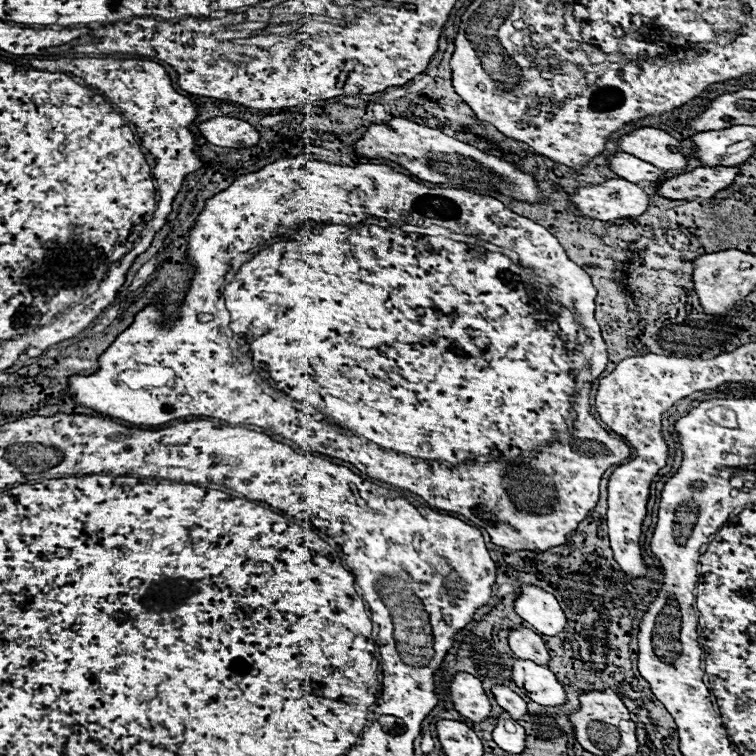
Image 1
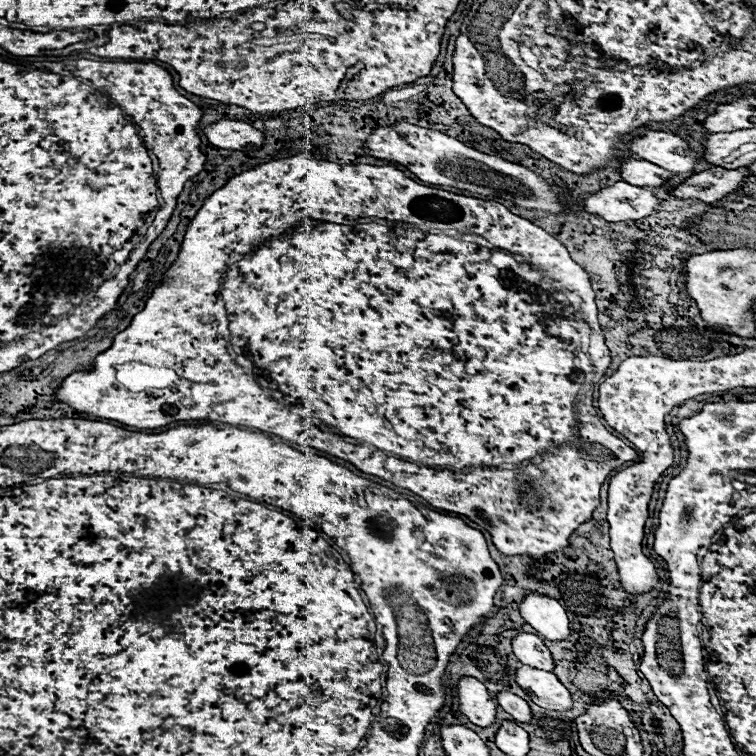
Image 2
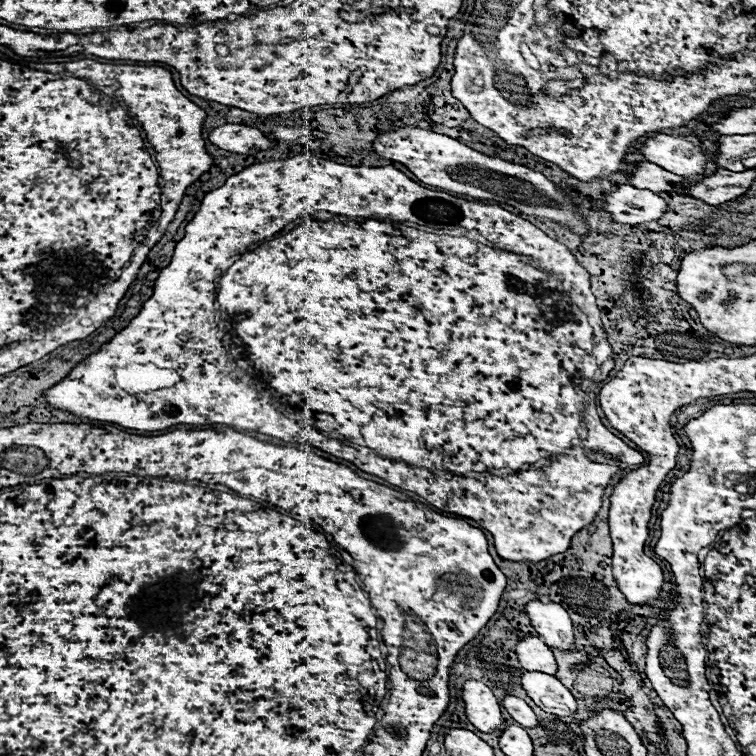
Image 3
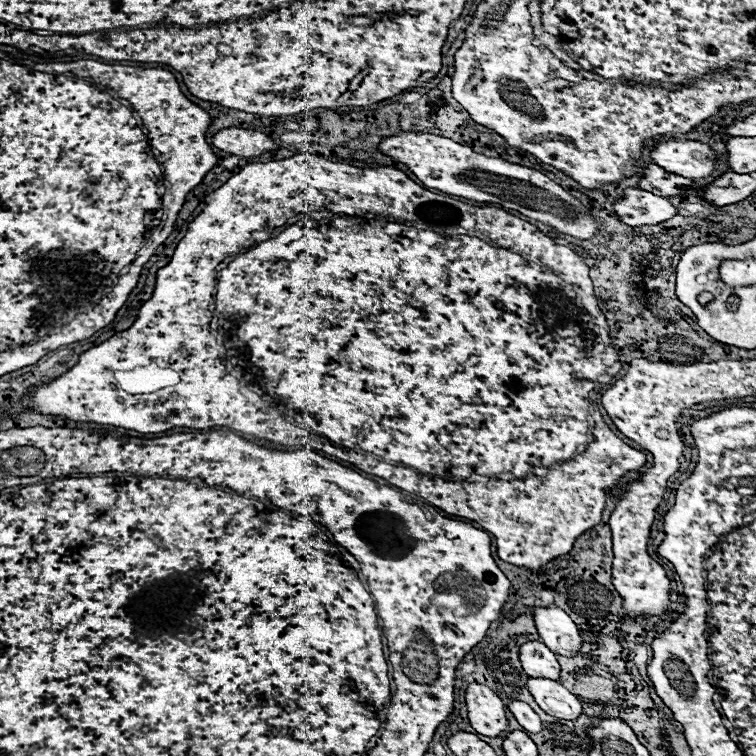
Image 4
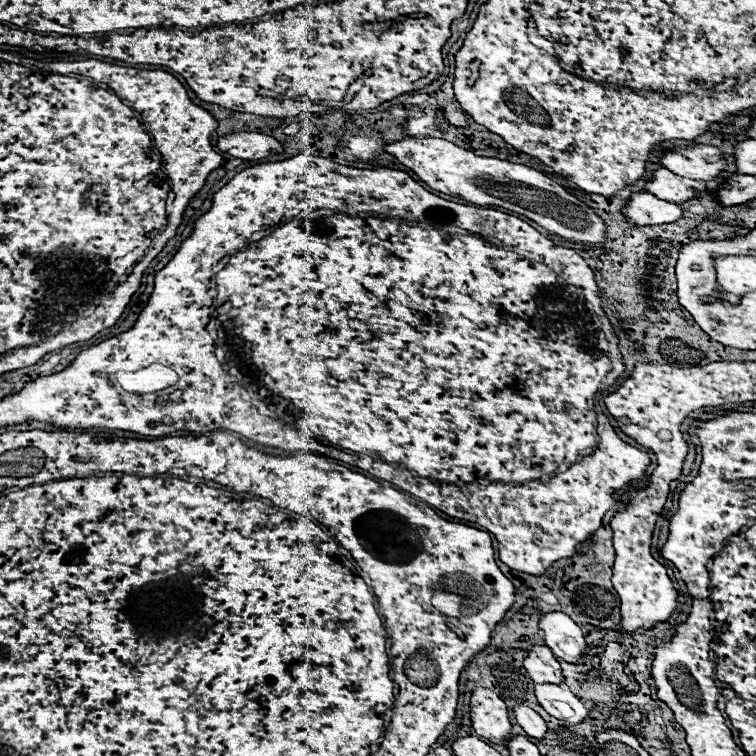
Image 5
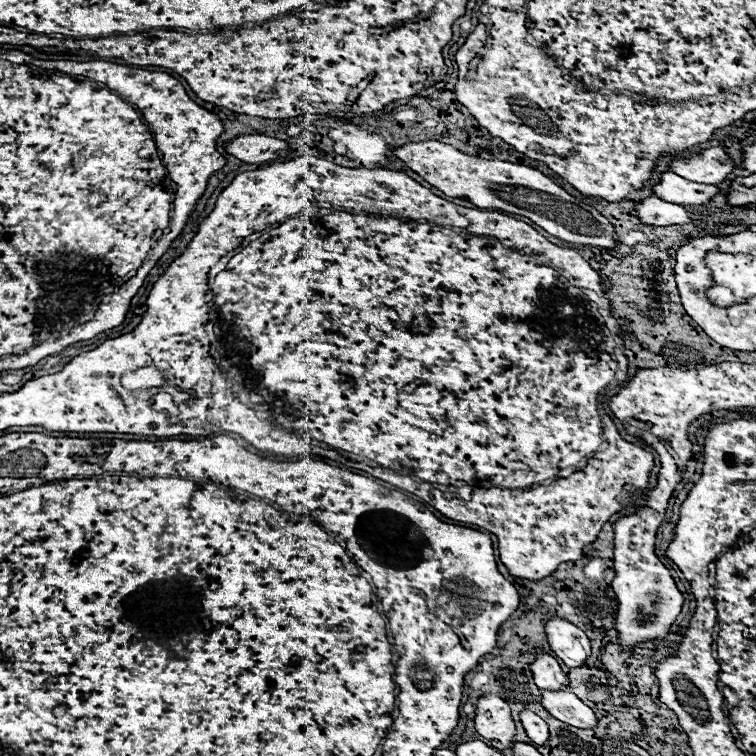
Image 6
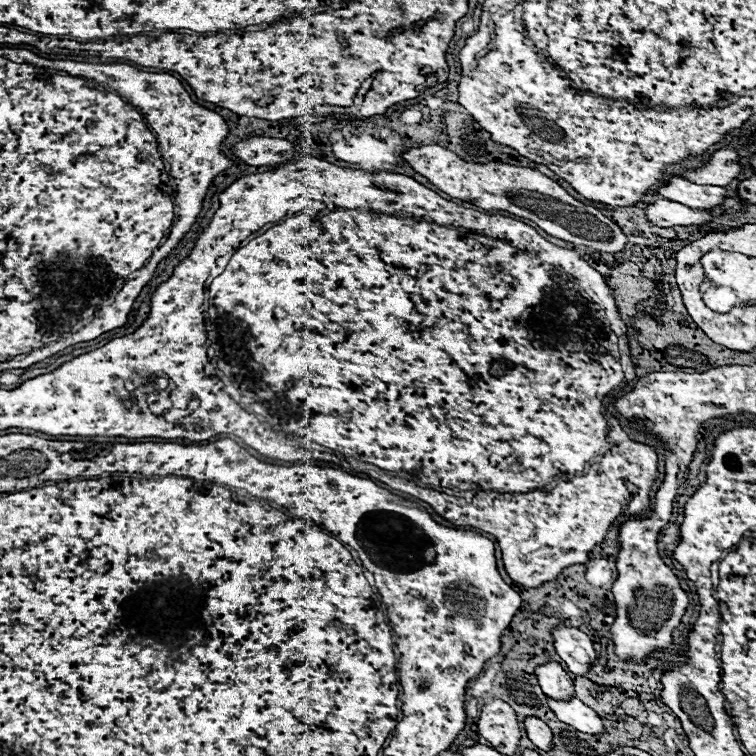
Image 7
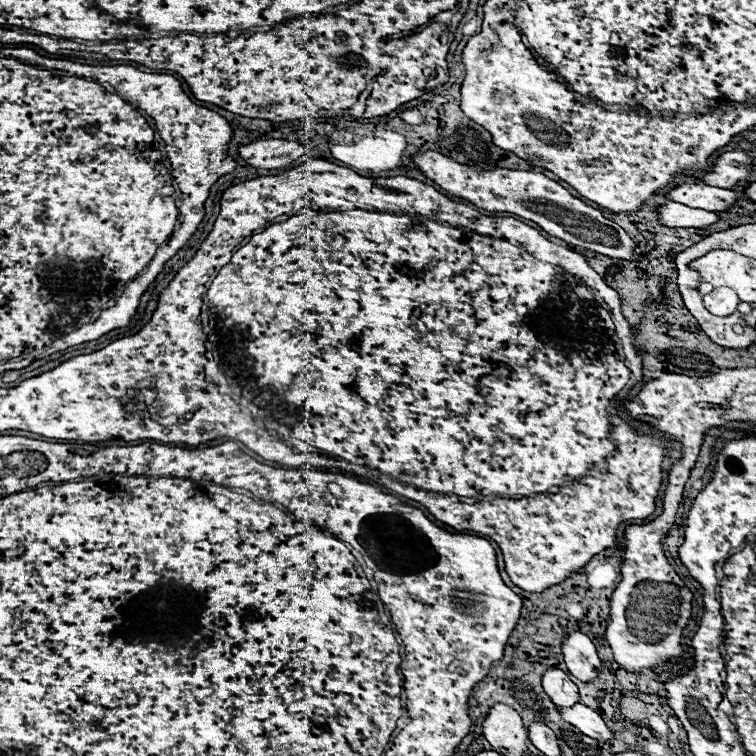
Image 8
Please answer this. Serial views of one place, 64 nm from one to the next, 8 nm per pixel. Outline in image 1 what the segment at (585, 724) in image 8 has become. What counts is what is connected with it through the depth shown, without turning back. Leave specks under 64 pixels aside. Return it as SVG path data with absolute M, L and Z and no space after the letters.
M516 660L512 664L512 680L528 692L528 698L540 706L558 706L566 702L566 692L556 676L532 660Z

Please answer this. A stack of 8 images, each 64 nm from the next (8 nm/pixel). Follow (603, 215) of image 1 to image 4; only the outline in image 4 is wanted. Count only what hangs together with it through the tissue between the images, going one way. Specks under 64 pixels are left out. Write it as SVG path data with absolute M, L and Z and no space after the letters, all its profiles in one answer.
M626 188L624 196L614 202L614 212L620 222L628 226L644 226L644 224L660 224L672 216L676 216L676 208L660 196L640 188Z

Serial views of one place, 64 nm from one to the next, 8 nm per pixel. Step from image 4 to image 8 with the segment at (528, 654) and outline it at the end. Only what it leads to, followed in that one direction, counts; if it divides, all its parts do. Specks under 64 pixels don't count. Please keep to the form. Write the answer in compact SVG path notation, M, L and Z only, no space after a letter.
M560 668L546 670L542 674L542 686L544 686L544 692L550 696L550 700L556 706L566 706L568 708L568 706L574 706L580 700L576 684Z

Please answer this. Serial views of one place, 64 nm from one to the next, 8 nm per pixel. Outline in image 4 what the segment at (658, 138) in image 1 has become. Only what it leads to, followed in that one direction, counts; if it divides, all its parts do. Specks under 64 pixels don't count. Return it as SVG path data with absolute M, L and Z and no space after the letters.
M660 140L652 146L650 158L664 170L684 178L706 178L716 164L712 148L694 140Z

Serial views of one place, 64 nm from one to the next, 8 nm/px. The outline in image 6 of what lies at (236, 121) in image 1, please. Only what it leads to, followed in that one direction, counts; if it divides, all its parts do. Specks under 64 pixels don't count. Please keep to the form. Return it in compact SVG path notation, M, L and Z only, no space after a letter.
M244 134L224 144L226 152L248 164L262 164L268 160L282 160L288 156L288 144L264 134Z

